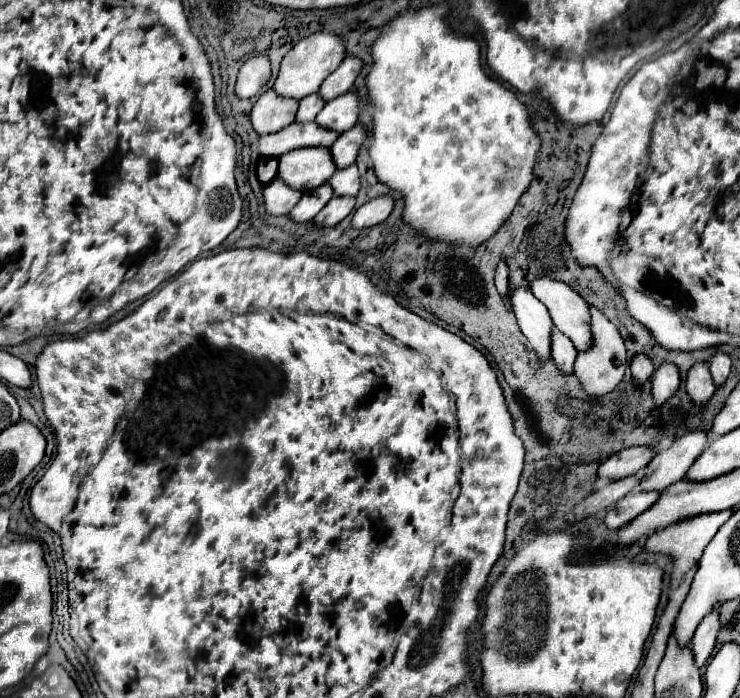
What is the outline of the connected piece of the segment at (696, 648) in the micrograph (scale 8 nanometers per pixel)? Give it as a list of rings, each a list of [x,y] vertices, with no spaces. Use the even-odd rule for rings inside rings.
[[[713,607],[705,617],[703,621],[699,623],[697,631],[695,631],[695,637],[693,637],[693,653],[695,653],[695,659],[697,659],[697,665],[701,667],[713,647],[715,647],[715,637],[717,637],[717,631],[721,629],[721,623],[719,623],[719,607]]]

